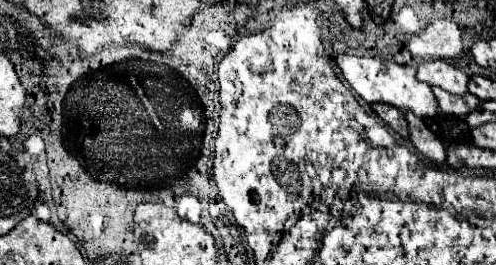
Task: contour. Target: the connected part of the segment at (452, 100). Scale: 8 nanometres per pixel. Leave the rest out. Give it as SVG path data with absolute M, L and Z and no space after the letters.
M434 87L434 95L436 95L440 111L446 113L446 115L454 115L454 117L466 117L466 115L470 115L470 111L474 111L478 107L478 103L480 103L480 99L474 97L472 93L468 93L468 99L464 99L460 95L446 93L440 87Z

